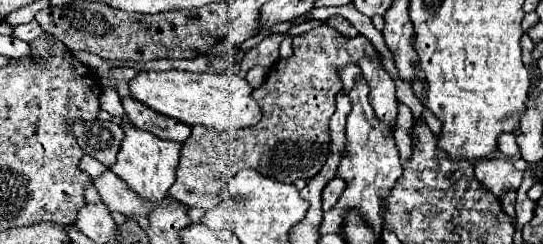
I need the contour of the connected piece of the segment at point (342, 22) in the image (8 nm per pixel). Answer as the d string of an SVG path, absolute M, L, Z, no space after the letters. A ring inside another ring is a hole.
M333 16L333 18L326 20L325 24L331 26L331 28L335 28L335 30L337 30L341 36L345 36L345 38L355 38L355 36L359 36L359 32L355 30L355 26L349 24L345 18Z

